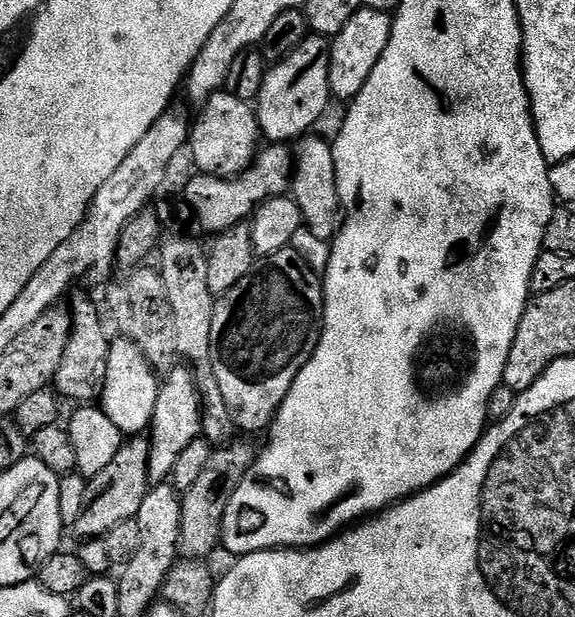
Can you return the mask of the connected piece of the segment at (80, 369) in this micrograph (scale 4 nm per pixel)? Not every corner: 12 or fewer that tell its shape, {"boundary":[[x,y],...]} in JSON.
{"boundary":[[85,295],[57,370],[62,400],[89,405],[105,384],[110,336]]}

